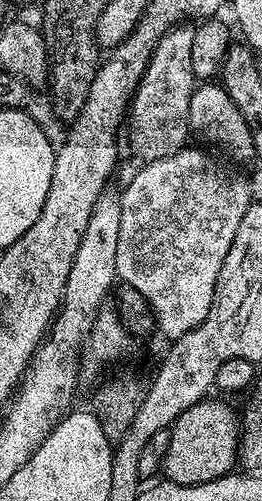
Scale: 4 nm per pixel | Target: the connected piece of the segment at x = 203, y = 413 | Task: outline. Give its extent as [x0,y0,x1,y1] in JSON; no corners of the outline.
[164,397,240,483]

